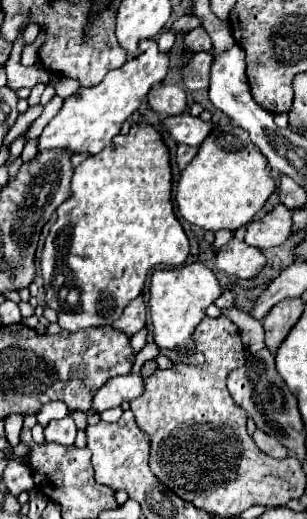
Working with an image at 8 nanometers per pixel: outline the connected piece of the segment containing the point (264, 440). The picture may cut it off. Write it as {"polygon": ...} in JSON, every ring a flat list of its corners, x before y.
{"polygon":[[256,429,252,433,252,439,256,441,256,445,258,445,260,451,264,451,264,453,268,453,272,457,280,457,280,459,288,457,288,449,284,449,284,445,280,445,274,437,266,435,262,429]]}

